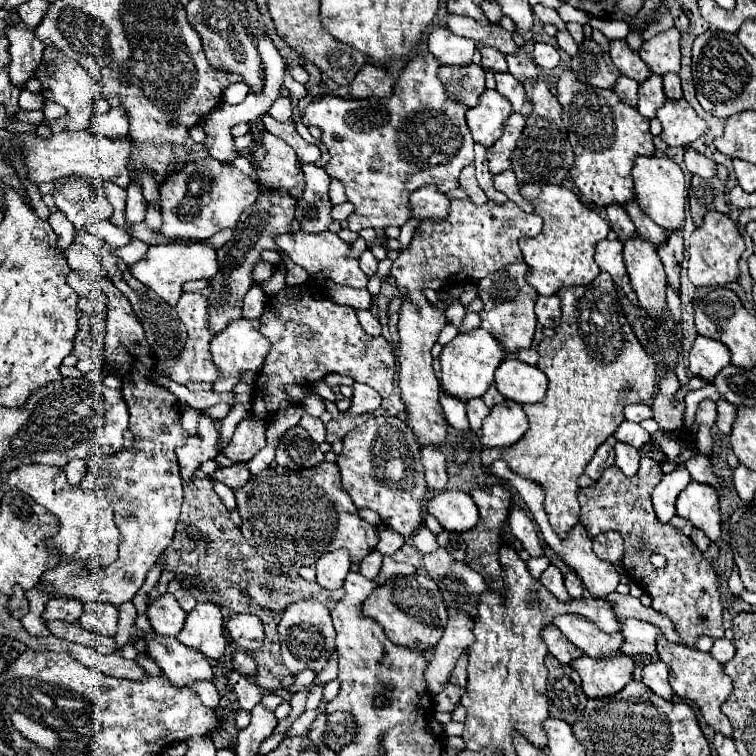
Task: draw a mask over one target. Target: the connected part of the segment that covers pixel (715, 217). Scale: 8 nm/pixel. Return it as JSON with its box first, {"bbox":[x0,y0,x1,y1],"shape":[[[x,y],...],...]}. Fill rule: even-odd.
{"bbox":[689,211,745,287],"shape":[[[709,211],[703,219],[703,225],[697,227],[689,239],[689,279],[693,285],[715,285],[723,287],[725,283],[737,281],[739,277],[739,257],[745,251],[741,233],[737,231],[735,221],[717,211]]]}

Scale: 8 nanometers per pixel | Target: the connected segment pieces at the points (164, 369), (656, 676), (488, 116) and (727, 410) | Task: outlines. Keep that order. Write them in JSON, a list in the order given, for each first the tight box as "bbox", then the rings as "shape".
[{"bbox":[157,293,221,383],"shape":[[[183,293],[181,299],[177,301],[177,313],[181,317],[181,321],[185,323],[187,327],[187,343],[185,343],[185,349],[181,351],[179,355],[179,363],[159,363],[157,365],[157,373],[161,375],[167,375],[169,379],[177,381],[177,383],[201,383],[201,381],[209,381],[209,383],[215,383],[217,379],[221,379],[221,373],[219,369],[215,367],[213,359],[211,359],[211,351],[209,351],[209,343],[213,339],[213,333],[209,329],[209,301],[201,295],[201,293]]]},{"bbox":[643,661,673,699],"shape":[[[653,661],[643,667],[643,683],[663,699],[673,697],[673,689],[669,685],[669,669],[663,661]]]},{"bbox":[467,89,513,147],"shape":[[[487,89],[481,95],[479,105],[467,111],[467,125],[473,133],[473,139],[485,147],[493,145],[501,137],[505,119],[511,111],[513,109],[507,97],[503,97],[497,89]]]},{"bbox":[715,399,737,435],"shape":[[[719,399],[717,401],[717,421],[715,421],[715,425],[719,427],[719,431],[723,435],[729,435],[731,423],[735,419],[735,411],[737,409],[733,405],[729,405],[729,401],[725,401],[725,399]]]}]

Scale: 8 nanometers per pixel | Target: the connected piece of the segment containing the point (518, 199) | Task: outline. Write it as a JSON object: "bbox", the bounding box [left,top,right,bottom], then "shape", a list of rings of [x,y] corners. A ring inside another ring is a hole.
{"bbox":[493,171,533,211],"shape":[[[501,171],[499,175],[495,175],[493,185],[503,191],[511,201],[515,201],[517,205],[521,205],[521,209],[525,211],[533,211],[533,203],[529,203],[521,193],[519,193],[519,183],[513,171]]]}

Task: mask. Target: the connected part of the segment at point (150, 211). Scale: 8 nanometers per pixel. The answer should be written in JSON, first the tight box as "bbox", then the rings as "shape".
{"bbox":[145,203,161,231],"shape":[[[157,203],[147,205],[147,215],[145,215],[145,223],[149,223],[149,227],[153,231],[161,231],[161,207]]]}

